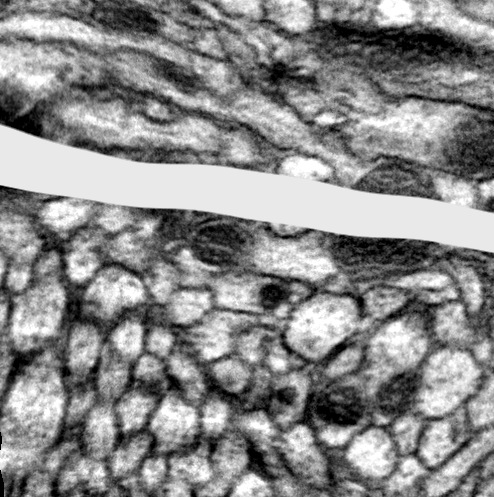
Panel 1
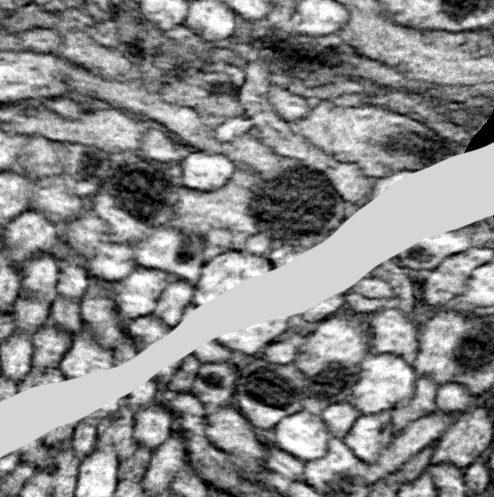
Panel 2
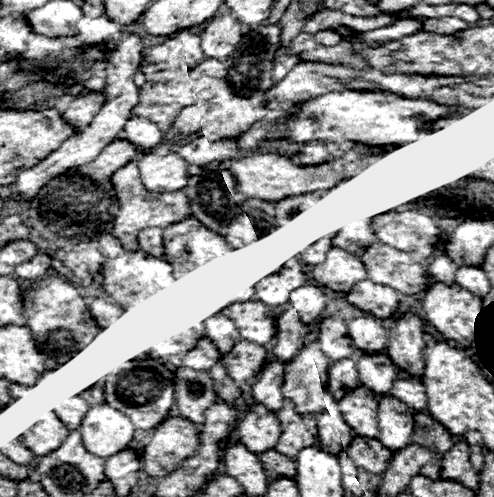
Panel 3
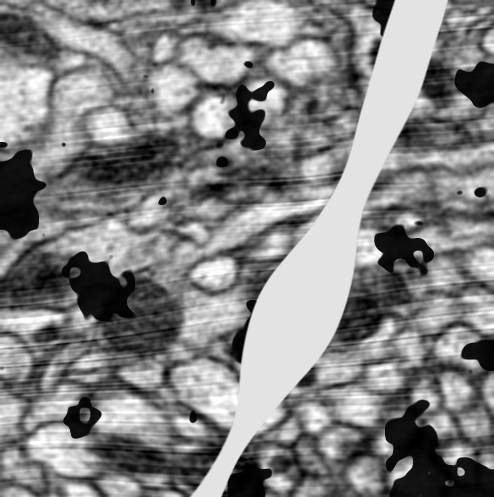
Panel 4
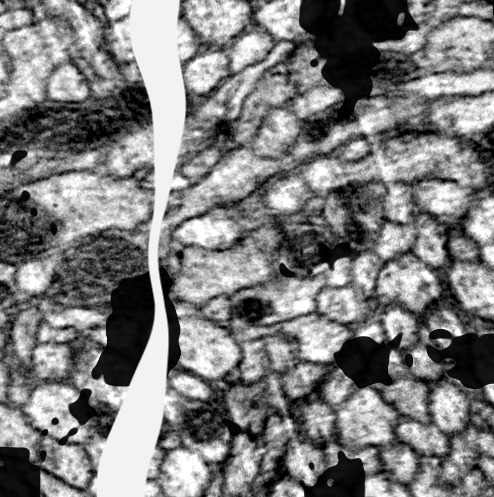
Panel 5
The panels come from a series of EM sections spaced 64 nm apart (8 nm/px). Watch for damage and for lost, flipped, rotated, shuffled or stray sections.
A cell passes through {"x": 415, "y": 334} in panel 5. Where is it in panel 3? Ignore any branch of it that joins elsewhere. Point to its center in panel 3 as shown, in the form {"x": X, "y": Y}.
{"x": 368, "y": 335}

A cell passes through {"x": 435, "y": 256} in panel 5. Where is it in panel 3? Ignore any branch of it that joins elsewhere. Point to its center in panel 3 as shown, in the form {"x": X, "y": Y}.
{"x": 387, "y": 266}

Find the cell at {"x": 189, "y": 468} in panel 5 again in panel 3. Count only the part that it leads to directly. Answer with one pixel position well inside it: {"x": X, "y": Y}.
{"x": 105, "y": 432}

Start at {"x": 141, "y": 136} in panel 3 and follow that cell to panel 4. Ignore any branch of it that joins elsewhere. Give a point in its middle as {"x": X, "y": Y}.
{"x": 191, "y": 229}

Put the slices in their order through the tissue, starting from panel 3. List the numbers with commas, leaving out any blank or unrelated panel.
3, 2, 4, 1, 5

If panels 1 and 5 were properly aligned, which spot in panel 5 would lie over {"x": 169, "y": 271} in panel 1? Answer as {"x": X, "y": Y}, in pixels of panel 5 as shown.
{"x": 354, "y": 268}

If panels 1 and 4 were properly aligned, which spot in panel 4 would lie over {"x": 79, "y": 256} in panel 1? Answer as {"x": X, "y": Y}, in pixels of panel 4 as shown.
{"x": 492, "y": 313}

